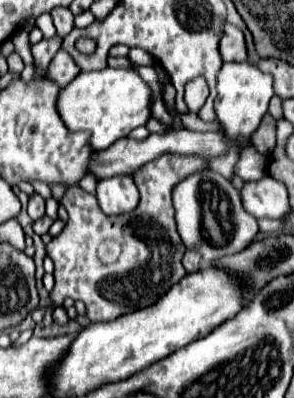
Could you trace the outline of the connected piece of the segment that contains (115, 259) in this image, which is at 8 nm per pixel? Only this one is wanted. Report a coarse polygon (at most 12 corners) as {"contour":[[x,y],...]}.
{"contour":[[200,157],[134,173],[108,217],[78,185],[46,245],[52,303],[100,323],[154,305],[186,275],[172,189]]}

